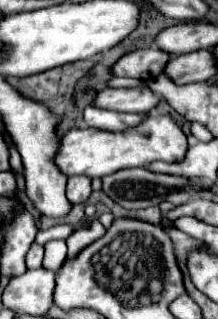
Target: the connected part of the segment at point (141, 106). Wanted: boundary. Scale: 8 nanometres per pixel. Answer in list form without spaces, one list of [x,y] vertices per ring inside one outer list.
[[[103,88],[93,104],[115,112],[147,112],[157,106],[159,98],[147,88]]]

